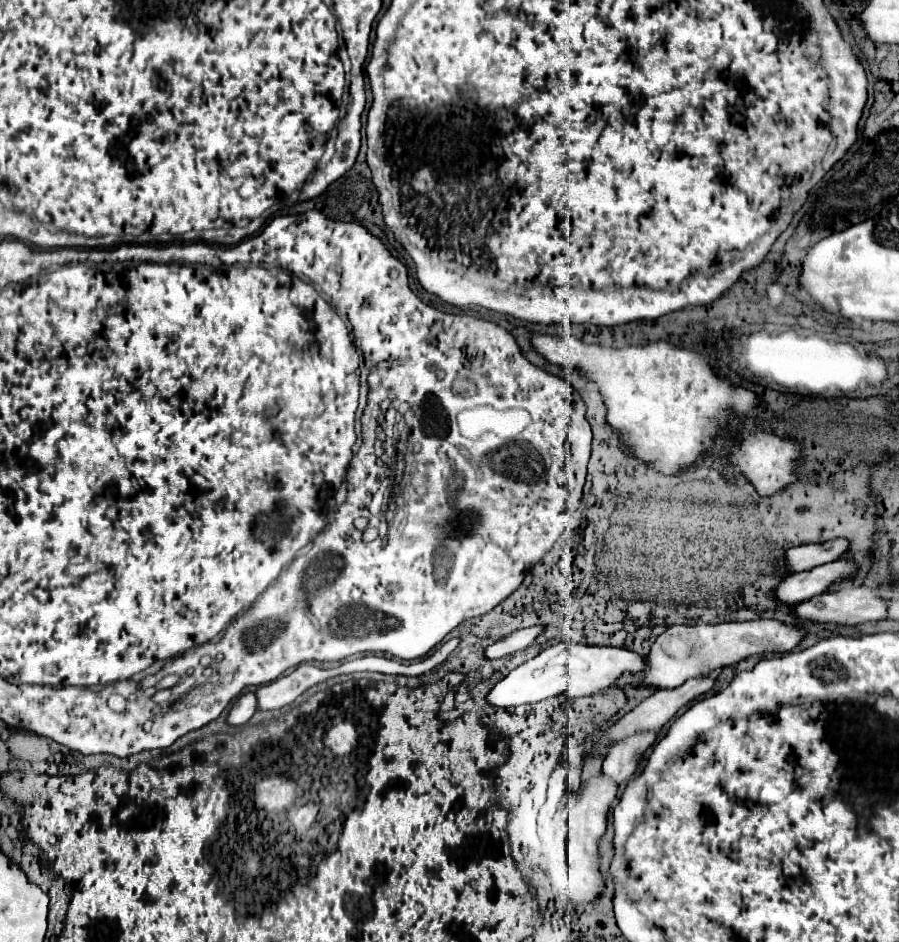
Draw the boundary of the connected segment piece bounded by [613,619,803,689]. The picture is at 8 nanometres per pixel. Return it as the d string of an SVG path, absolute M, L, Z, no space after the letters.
M773 619L719 623L719 625L673 625L657 637L649 655L643 657L645 669L641 673L623 673L613 685L619 689L643 685L653 689L675 689L693 677L707 677L717 669L737 665L759 653L785 653L803 639L803 631Z

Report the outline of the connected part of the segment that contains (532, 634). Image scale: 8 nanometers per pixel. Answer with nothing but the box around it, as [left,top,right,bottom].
[483,627,541,659]

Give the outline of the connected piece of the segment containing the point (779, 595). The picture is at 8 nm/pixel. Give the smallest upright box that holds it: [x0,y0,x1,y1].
[773,559,855,605]

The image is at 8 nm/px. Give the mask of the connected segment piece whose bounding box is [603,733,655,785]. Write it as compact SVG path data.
M639 733L613 745L603 761L605 777L613 779L617 785L629 781L635 775L643 759L643 753L653 745L653 741L655 741L653 733Z

